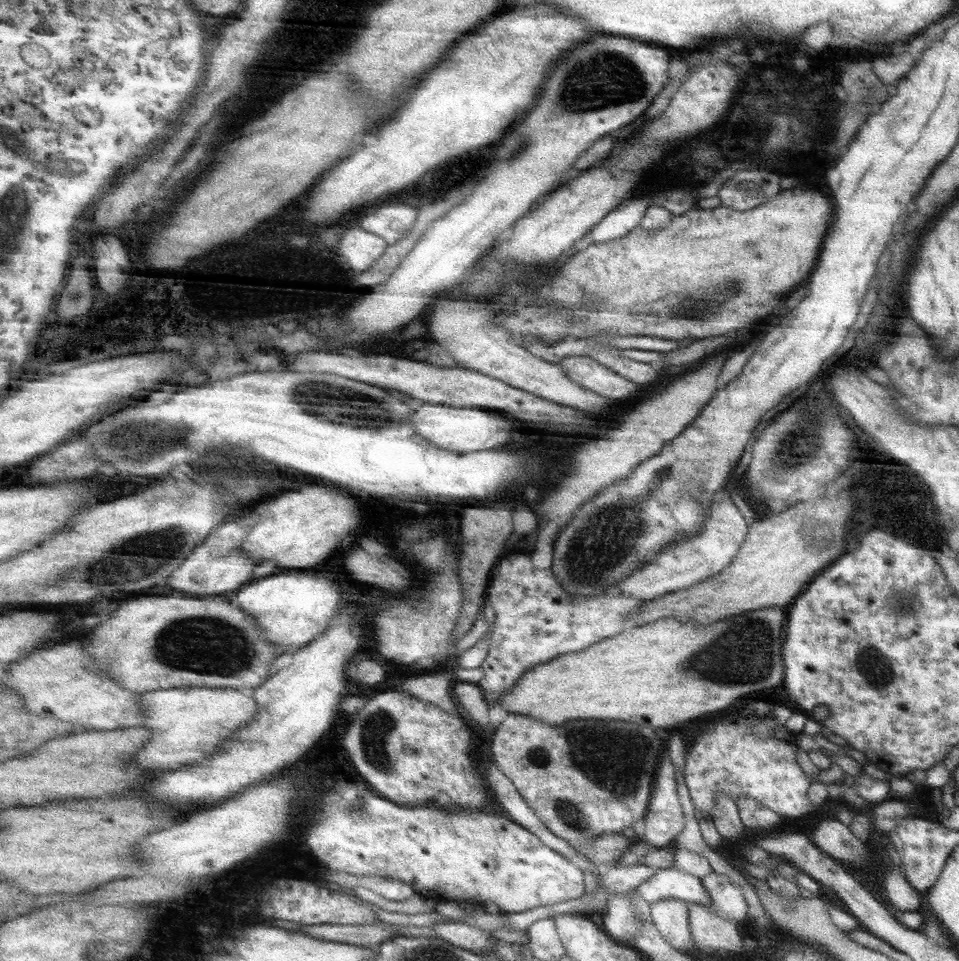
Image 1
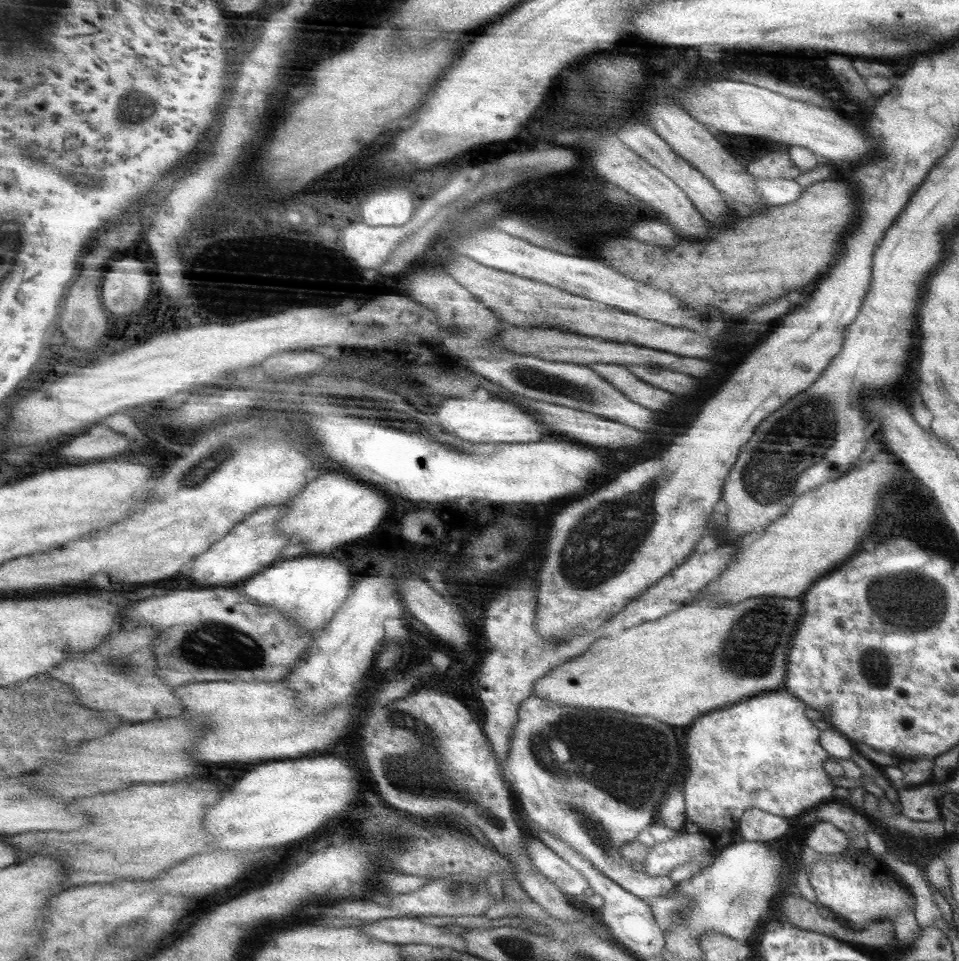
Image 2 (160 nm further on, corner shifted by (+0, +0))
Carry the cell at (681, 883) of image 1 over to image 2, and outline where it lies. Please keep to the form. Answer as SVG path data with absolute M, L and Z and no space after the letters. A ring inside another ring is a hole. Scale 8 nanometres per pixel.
M531 695L524 703L522 708L519 709L519 724L514 730L514 738L512 738L511 751L509 751L509 759L506 764L506 774L510 778L513 788L513 795L516 797L518 804L521 805L523 811L528 817L539 827L559 838L563 838L567 844L574 849L575 852L581 854L594 865L598 871L618 884L626 890L643 899L645 897L659 896L668 893L676 882L673 882L667 875L654 878L645 874L643 871L633 871L628 865L624 865L623 858L619 854L620 848L627 842L635 840L640 830L649 826L654 820L657 813L657 808L662 798L664 797L667 789L675 785L677 781L684 781L689 774L690 764L683 754L681 748L677 744L677 738L671 730L671 726L657 722L655 718L647 718L647 716L631 716L631 714L623 714L623 712L615 712L615 710L593 708L573 708L573 706L561 706L559 703L553 702L551 699L541 698L537 695Z

